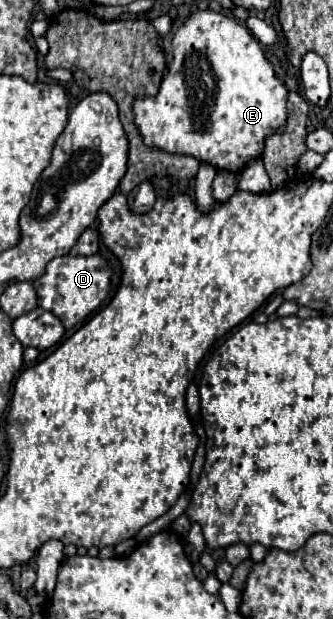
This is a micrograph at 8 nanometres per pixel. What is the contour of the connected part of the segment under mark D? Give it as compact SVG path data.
M100 254L92 256L58 256L48 262L44 274L34 280L34 288L38 294L38 306L52 312L60 318L66 330L82 326L82 322L100 308L100 304L108 298L112 286L112 268L108 260Z

